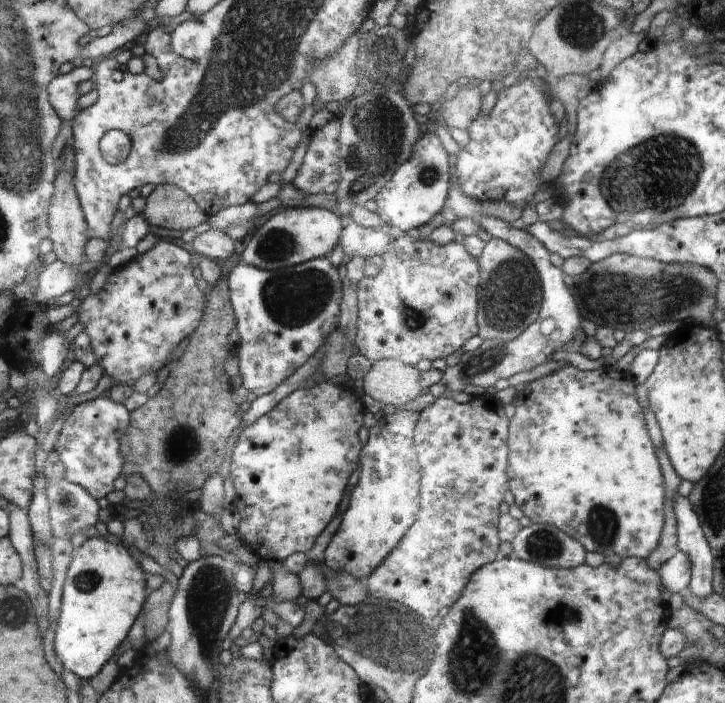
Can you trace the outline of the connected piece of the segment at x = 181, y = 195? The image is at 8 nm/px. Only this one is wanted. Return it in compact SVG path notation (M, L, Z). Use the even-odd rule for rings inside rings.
M168 183L154 188L145 200L142 214L152 226L179 231L196 228L208 217L187 191Z

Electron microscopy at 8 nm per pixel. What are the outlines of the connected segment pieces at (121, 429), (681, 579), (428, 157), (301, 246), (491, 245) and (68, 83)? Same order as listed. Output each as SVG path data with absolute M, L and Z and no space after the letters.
M98 397L78 405L67 419L54 451L66 465L69 482L82 485L97 499L114 492L114 482L120 476L124 462L118 440L127 432L130 422L128 409L112 397Z
M682 551L674 553L657 570L660 574L660 582L664 583L665 588L670 592L685 594L691 584L690 579L690 558Z
M429 125L414 143L410 158L392 173L375 196L377 213L386 225L397 226L402 231L417 229L430 222L432 216L444 208L448 186L451 186L450 175L448 154L442 148L433 127Z
M291 206L274 214L262 224L242 253L242 261L263 271L297 265L312 259L328 257L339 244L342 232L341 218L335 212L316 208Z
M492 237L479 257L482 282L479 285L478 335L482 340L514 340L538 318L543 301L540 275L533 260L508 241Z
M82 65L51 82L51 101L63 120L74 122L82 112L80 110L81 84L95 79L95 67Z

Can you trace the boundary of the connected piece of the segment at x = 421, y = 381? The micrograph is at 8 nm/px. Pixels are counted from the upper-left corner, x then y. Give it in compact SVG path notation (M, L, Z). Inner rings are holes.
M384 359L371 364L363 378L363 391L368 396L384 404L392 404L397 409L416 402L428 388L441 382L443 373L430 369L420 373L416 366L400 362L398 359Z

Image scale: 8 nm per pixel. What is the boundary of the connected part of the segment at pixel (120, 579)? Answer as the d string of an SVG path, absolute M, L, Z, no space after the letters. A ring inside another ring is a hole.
M102 536L87 539L72 561L65 584L61 619L56 631L56 652L64 666L77 674L80 679L90 681L94 676L98 676L102 668L114 658L116 648L128 636L136 616L142 610L144 600L146 600L146 582L142 570L134 562L134 557L128 554L124 545L120 542L114 544Z

